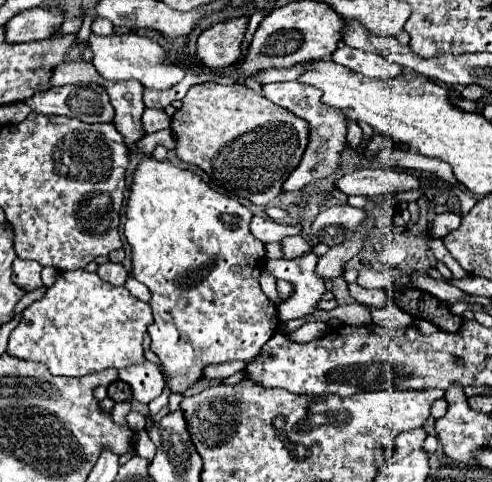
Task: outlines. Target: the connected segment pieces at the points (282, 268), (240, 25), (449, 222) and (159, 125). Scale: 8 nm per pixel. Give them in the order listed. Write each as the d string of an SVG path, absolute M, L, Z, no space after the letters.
M314 253L302 255L298 259L268 259L266 270L276 279L286 279L294 285L292 295L278 307L280 321L304 319L318 311L318 301L322 299L326 287L324 281L314 273L318 257Z
M246 17L214 23L196 43L196 61L208 69L226 69L240 57L240 43L246 31Z
M452 211L440 213L440 215L434 217L430 233L432 233L434 237L440 237L440 239L442 239L442 237L448 235L450 231L456 231L456 229L460 227L460 221L462 221L462 217L456 215L456 213L452 213Z
M146 109L142 115L142 129L144 133L156 133L162 129L170 129L170 117L158 109Z

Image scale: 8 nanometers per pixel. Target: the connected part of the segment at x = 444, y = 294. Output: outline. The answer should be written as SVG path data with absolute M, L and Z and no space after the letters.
M414 273L412 281L414 281L416 287L432 293L434 297L438 297L438 299L442 299L442 301L446 301L446 303L470 301L470 297L472 297L472 295L464 293L462 289L458 289L456 285L452 285L452 283L448 283L448 281L436 281L436 279L428 277L428 275L418 275L418 273Z

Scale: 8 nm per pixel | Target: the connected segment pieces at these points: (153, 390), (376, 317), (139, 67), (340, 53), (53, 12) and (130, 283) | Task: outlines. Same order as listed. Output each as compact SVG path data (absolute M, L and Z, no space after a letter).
M150 361L142 363L142 365L132 365L132 367L120 369L118 371L118 379L124 381L124 383L128 383L132 387L134 399L140 401L140 403L150 403L164 389L162 373Z
M386 305L382 309L372 309L372 323L384 325L384 327L410 327L412 317L398 309L396 305Z
M124 33L124 35L110 35L98 37L90 35L90 49L94 53L94 67L102 69L102 75L108 75L106 81L126 81L126 79L140 79L146 89L164 91L174 87L178 81L184 79L186 69L174 63L168 53L152 39Z
M348 45L336 49L332 53L332 59L340 65L350 67L352 71L358 71L370 79L392 79L396 75L402 73L402 67L398 63L392 63L376 53L368 53L368 51L360 51L360 49L352 49Z
M28 9L12 17L6 29L6 43L28 43L50 37L62 25L62 13L58 9Z
M128 277L128 281L126 281L126 289L128 289L134 297L138 297L140 301L150 301L150 291L148 291L148 287L142 285L140 281Z

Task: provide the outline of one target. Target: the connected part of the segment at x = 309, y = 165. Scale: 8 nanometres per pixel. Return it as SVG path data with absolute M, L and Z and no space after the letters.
M286 81L286 83L268 83L262 87L262 93L268 101L286 107L288 111L292 111L294 115L300 115L302 119L306 119L306 123L310 125L310 141L308 147L304 151L304 157L300 161L300 165L296 167L296 171L288 177L288 181L282 185L282 191L296 191L308 183L314 183L316 179L328 177L336 171L338 167L338 159L340 159L340 151L346 145L346 117L342 111L332 109L328 105L324 105L320 101L320 91L316 87L310 85L302 85L298 81Z

